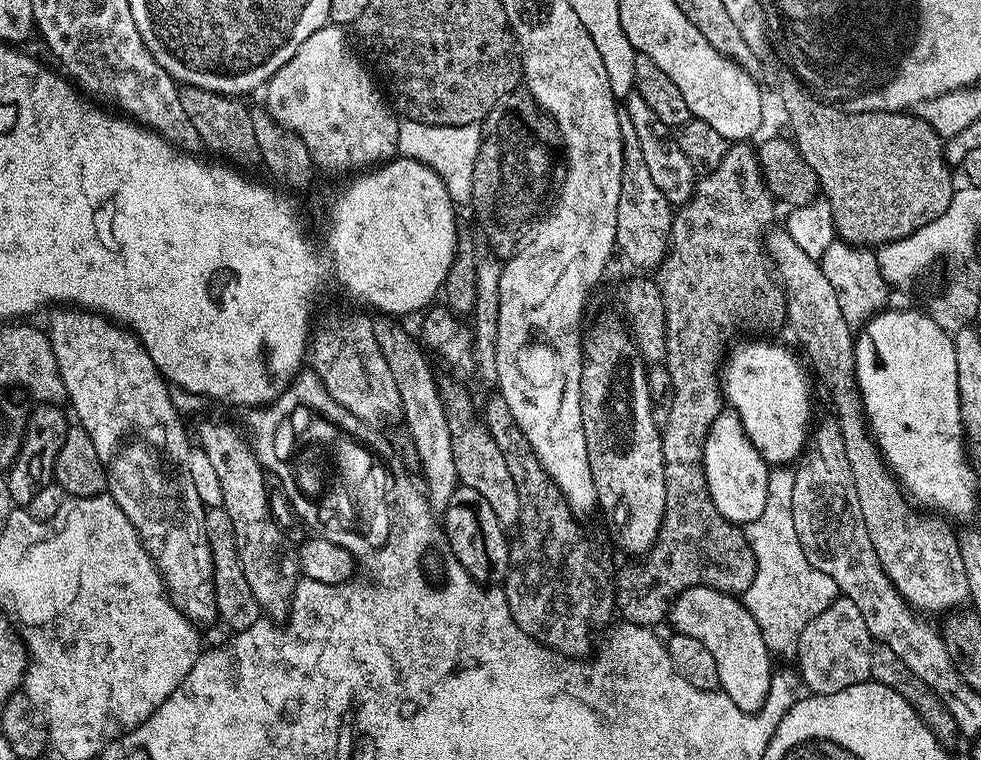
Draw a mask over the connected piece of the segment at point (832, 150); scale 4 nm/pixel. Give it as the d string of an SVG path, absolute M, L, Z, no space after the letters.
M809 103L807 105L808 113L804 120L796 124L796 130L799 135L794 138L794 143L800 152L806 158L806 162L814 170L814 174L820 179L820 192L823 199L828 200L830 210L833 212L833 226L835 235L840 240L849 240L852 244L872 244L879 246L889 243L892 240L906 238L914 234L922 226L926 226L930 221L937 219L939 215L945 214L946 208L950 206L954 183L952 184L952 172L946 159L946 144L942 137L928 123L920 119L919 115L909 114L904 110L879 110L880 112L843 112L836 108L835 103Z

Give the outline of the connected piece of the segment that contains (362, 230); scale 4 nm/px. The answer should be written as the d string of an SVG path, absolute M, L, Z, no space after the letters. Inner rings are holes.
M393 158L383 166L369 172L372 173L358 177L348 188L344 190L339 189L336 192L334 209L338 211L338 214L334 221L336 225L336 256L340 256L340 276L344 276L344 280L348 280L348 284L352 284L352 288L356 288L356 292L364 292L364 296L368 296L368 300L376 300L376 310L379 310L381 313L419 313L421 310L428 308L424 300L427 300L429 304L433 303L428 296L431 296L434 301L437 299L438 293L441 290L437 288L436 284L441 286L441 288L445 287L445 282L441 280L440 276L447 280L449 276L444 273L444 268L450 272L454 268L453 265L448 263L448 256L451 256L454 260L458 256L455 228L448 228L448 220L454 222L453 214L448 216L448 203L451 202L450 194L447 192L447 186L440 180L440 176L435 170L414 160Z

